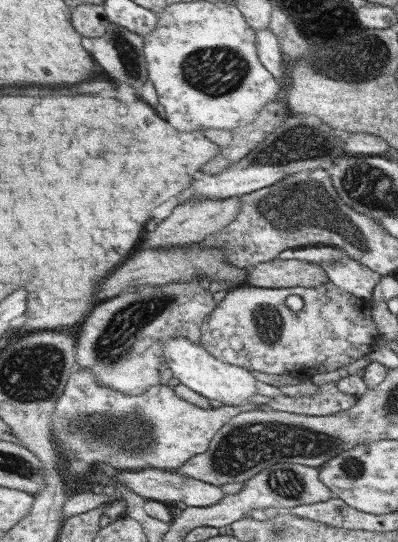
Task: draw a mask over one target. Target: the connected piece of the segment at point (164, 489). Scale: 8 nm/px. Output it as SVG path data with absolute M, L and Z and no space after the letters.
M145 468L137 472L119 472L117 480L119 484L127 486L137 496L143 496L145 500L155 500L155 502L169 502L171 508L173 508L173 502L183 502L185 506L195 506L195 508L207 508L207 506L217 506L225 498L225 492L221 488L215 488L205 482L197 482L193 478L181 478L177 470Z

